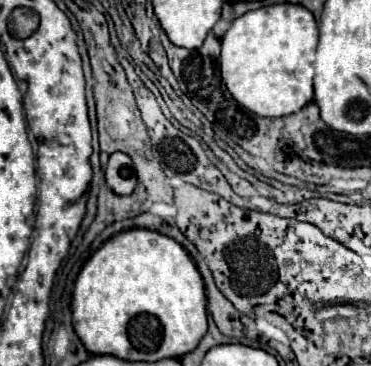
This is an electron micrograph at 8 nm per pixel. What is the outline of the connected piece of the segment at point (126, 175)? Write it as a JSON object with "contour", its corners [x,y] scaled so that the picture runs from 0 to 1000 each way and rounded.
{"contour":[[[305,415],[288,443],[283,486],[288,486],[288,503],[305,525],[353,530],[369,503],[369,481],[364,481],[364,459],[358,459],[353,432],[332,415]]]}

